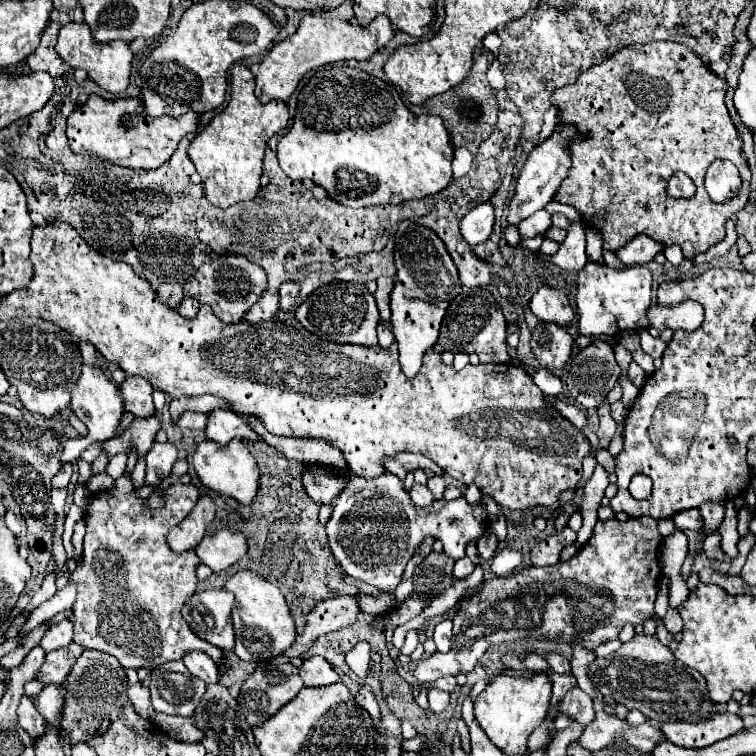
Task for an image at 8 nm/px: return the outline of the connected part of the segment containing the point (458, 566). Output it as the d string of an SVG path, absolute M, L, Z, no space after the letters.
M465 556L465 558L461 558L461 560L455 562L453 576L455 576L455 578L467 578L467 576L473 572L473 568L475 568L475 564Z

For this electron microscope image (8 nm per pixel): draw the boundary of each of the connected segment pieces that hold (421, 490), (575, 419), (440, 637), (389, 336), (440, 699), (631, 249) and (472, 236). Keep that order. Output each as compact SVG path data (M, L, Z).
M415 484L411 488L411 500L417 504L417 506L429 506L433 502L433 494L429 492L427 486L421 486L421 484Z
M557 400L557 402L555 402L555 408L557 408L559 414L563 414L563 416L573 424L573 426L583 428L583 426L587 424L587 414L581 412L579 408L575 408L575 406L571 406L571 404L563 402L563 400Z
M441 620L433 632L433 640L437 644L437 652L449 652L451 648L451 620Z
M383 322L377 326L377 336L379 336L379 346L381 346L381 348L387 348L391 342L395 342L393 332L391 332Z
M431 689L427 696L430 709L437 714L443 712L450 703L450 693L443 690Z
M637 236L633 238L625 248L621 248L617 252L617 256L627 264L649 264L655 260L655 256L663 250L663 246L659 242L655 242L649 236Z
M485 202L485 204L469 210L469 214L463 216L463 220L459 224L459 232L469 242L469 246L483 244L491 236L493 220L495 220L493 206L491 206L491 202Z

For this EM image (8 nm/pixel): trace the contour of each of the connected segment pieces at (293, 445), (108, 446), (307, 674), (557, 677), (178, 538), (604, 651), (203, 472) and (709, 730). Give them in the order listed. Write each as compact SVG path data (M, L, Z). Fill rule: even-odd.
M239 414L247 420L247 424L257 432L257 436L267 442L269 446L273 446L275 450L279 450L287 460L297 460L299 464L305 466L327 466L331 468L335 474L339 476L347 476L349 474L349 466L347 460L343 456L341 450L337 450L335 446L327 444L325 440L317 440L317 438L281 438L275 436L271 432L267 432L267 428L263 426L263 422L255 416L245 416Z
M157 416L147 420L133 420L123 434L103 442L101 452L105 452L107 458L113 458L115 454L129 454L131 448L135 448L139 452L137 456L145 456L151 450L159 430L163 430L163 426Z
M311 656L307 660L303 660L303 666L299 668L299 674L301 674L301 680L305 686L329 686L329 684L335 684L339 682L339 674L333 670L333 666L321 658L321 656Z
M543 670L543 674L547 674L551 678L551 682L553 682L551 704L549 704L549 710L547 710L547 714L553 714L553 712L557 712L557 706L563 700L563 696L577 684L577 678L571 672L569 674L557 674L553 670Z
M203 496L205 504L197 504L193 512L167 534L167 544L173 548L173 552L181 554L187 550L193 550L197 542L205 536L207 528L211 526L215 518L215 506L211 496Z
M611 640L611 642L599 644L597 650L593 650L593 654L595 654L595 658L607 658L607 656L611 656L615 650L619 650L619 648L621 648L621 642L619 642L619 640Z
M231 440L229 444L221 446L217 442L201 442L193 454L193 468L197 472L199 482L223 496L235 498L239 504L249 506L259 490L259 466L255 458L251 456L249 448L241 440Z
M713 714L709 720L703 722L675 722L675 724L663 724L661 730L667 734L667 738L685 748L705 748L719 740L725 740L737 732L743 730L743 722L737 714Z

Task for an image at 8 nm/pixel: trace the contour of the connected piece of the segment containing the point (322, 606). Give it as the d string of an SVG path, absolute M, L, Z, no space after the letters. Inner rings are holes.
M339 596L339 598L319 602L313 608L313 612L309 612L305 632L301 632L297 636L295 648L299 648L301 654L307 652L319 636L353 624L357 620L359 612L361 612L361 608L359 608L359 602L355 596Z

